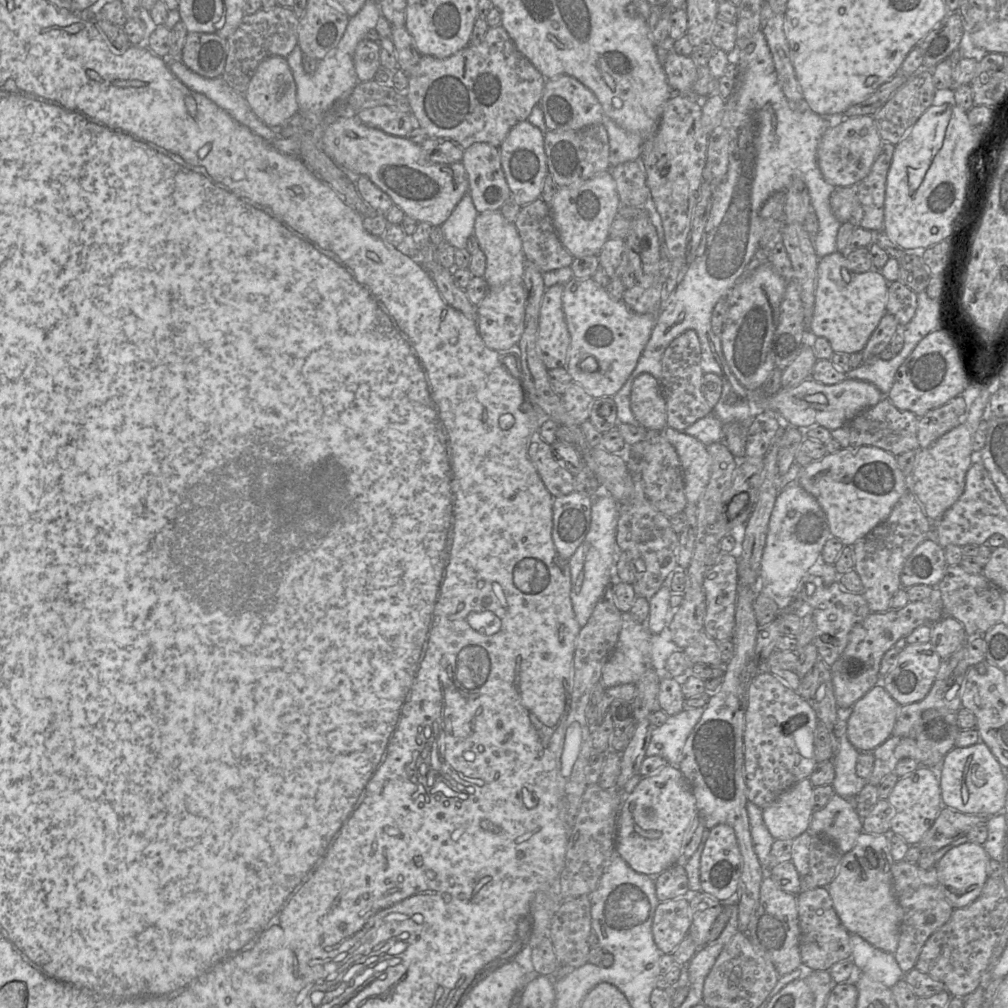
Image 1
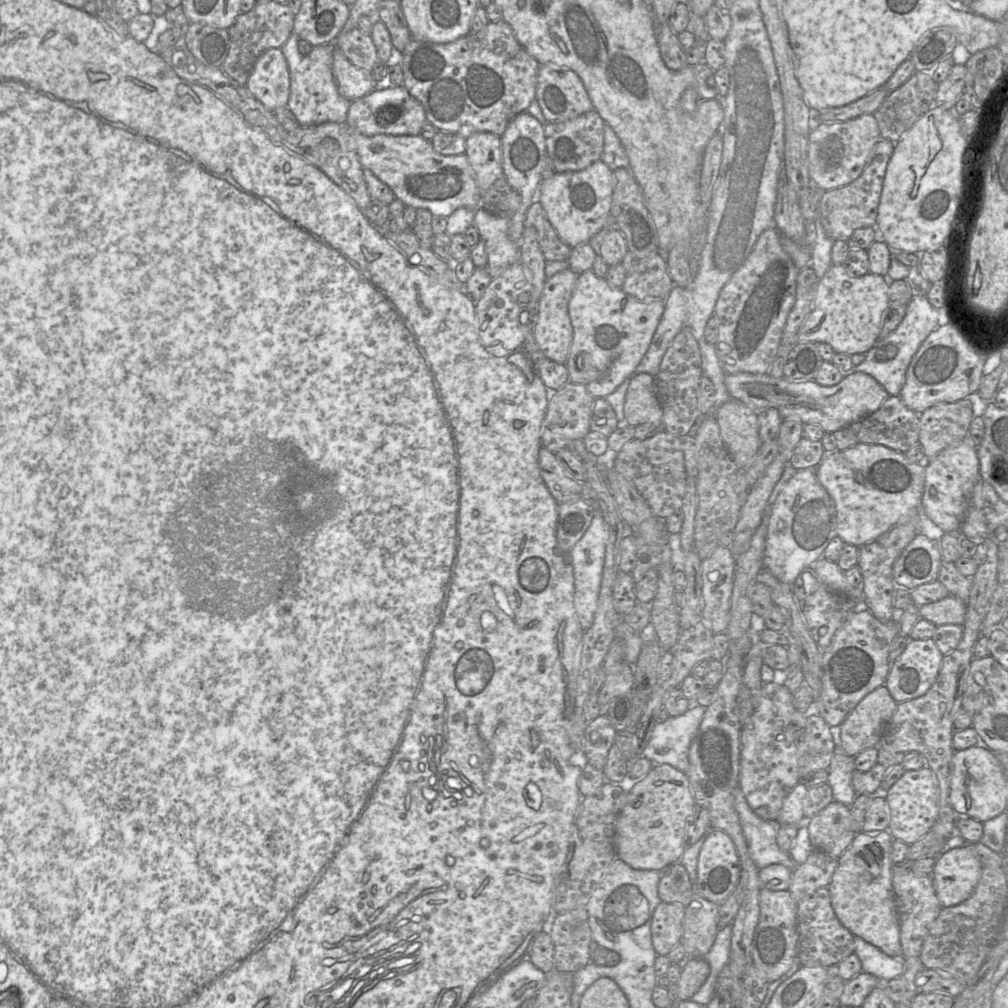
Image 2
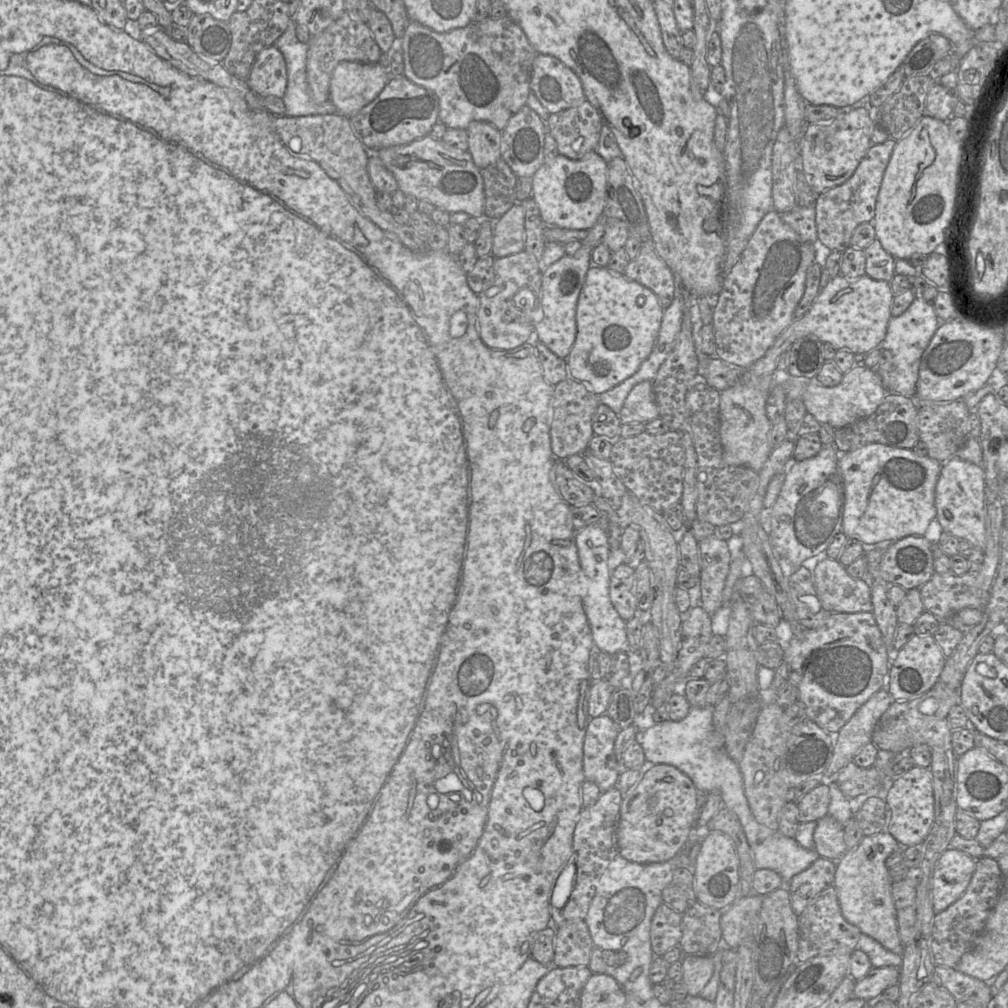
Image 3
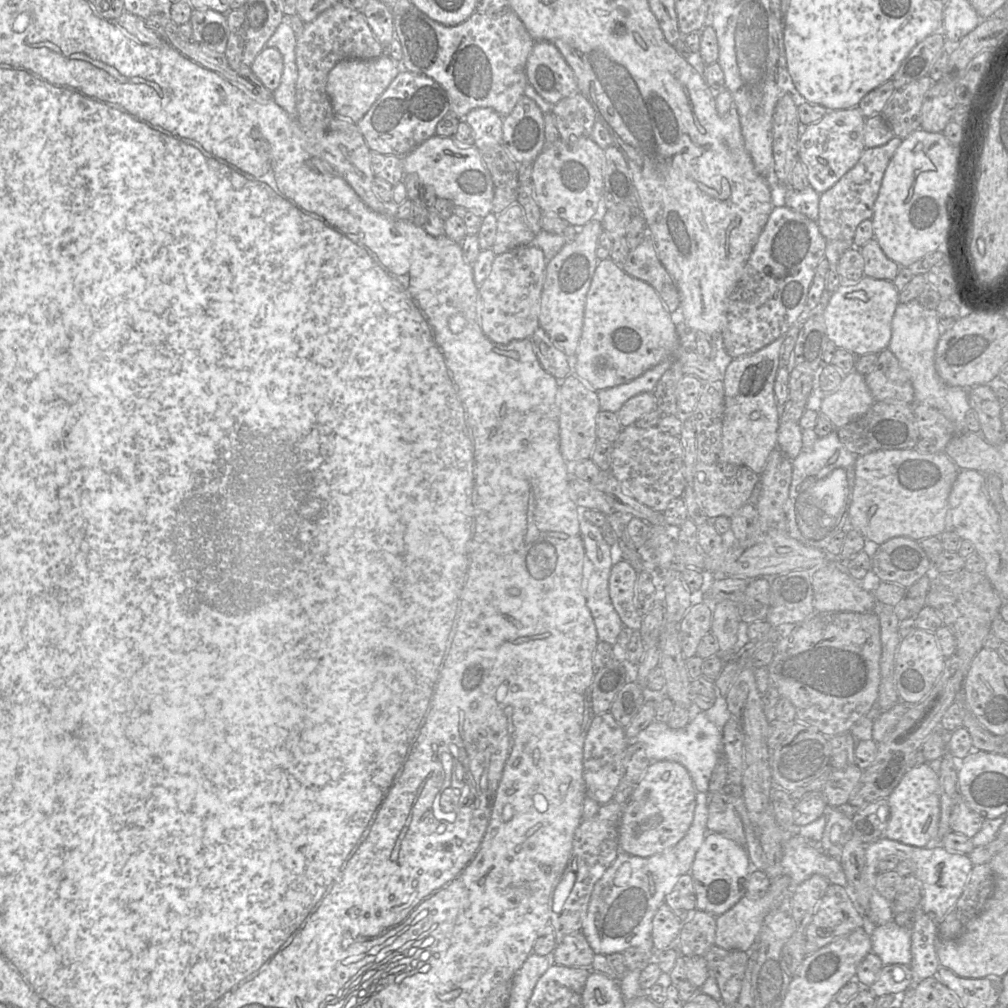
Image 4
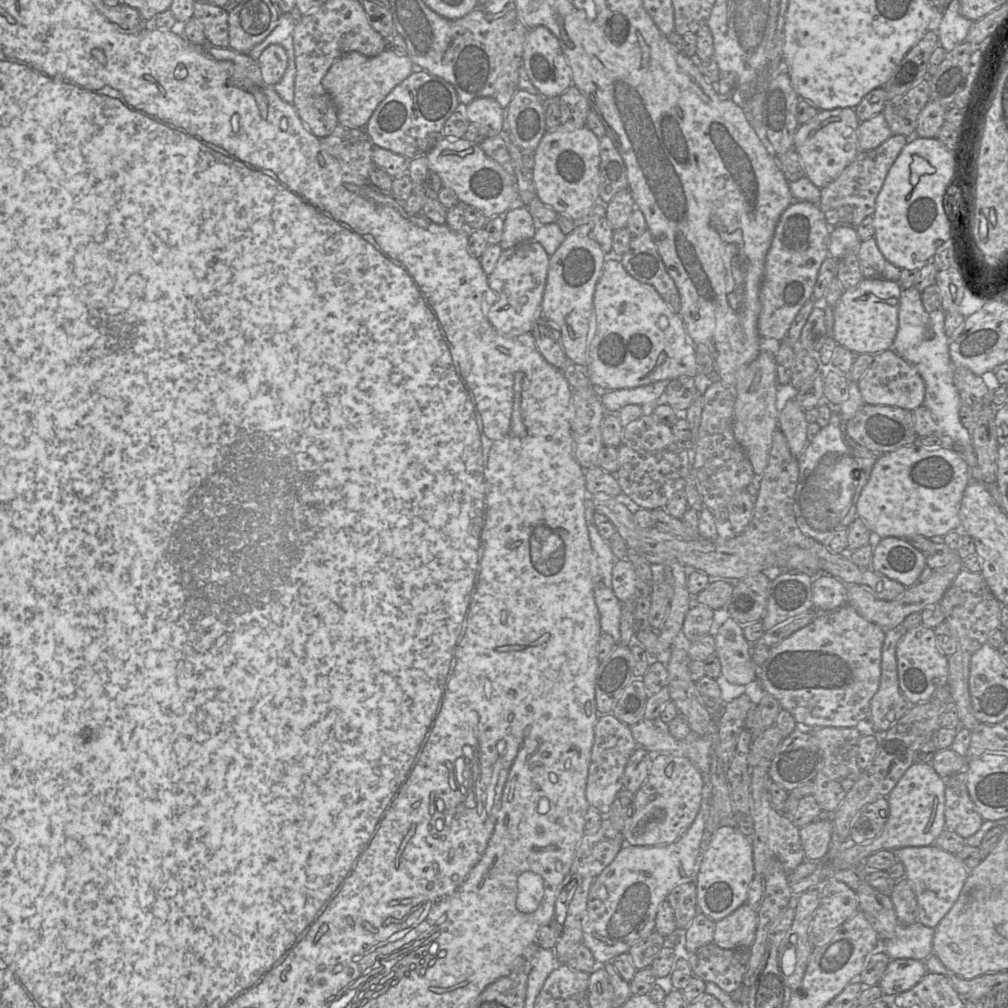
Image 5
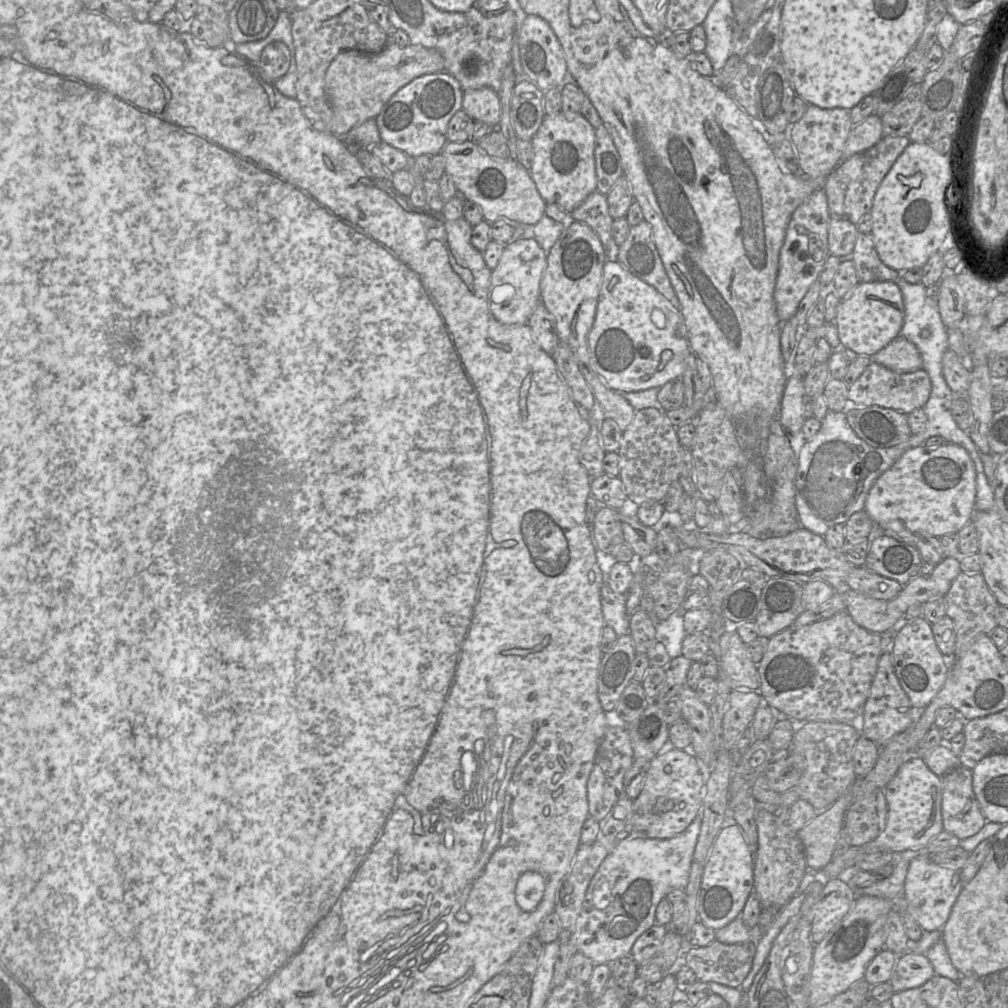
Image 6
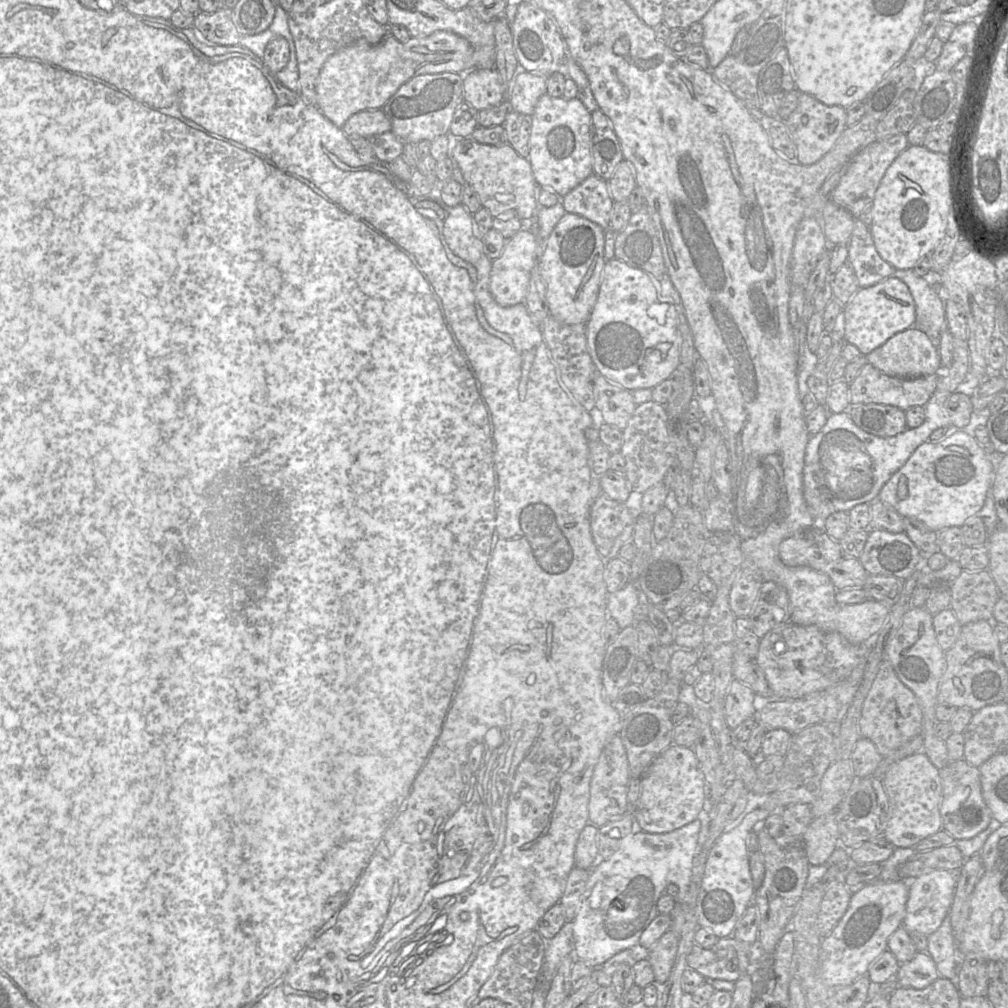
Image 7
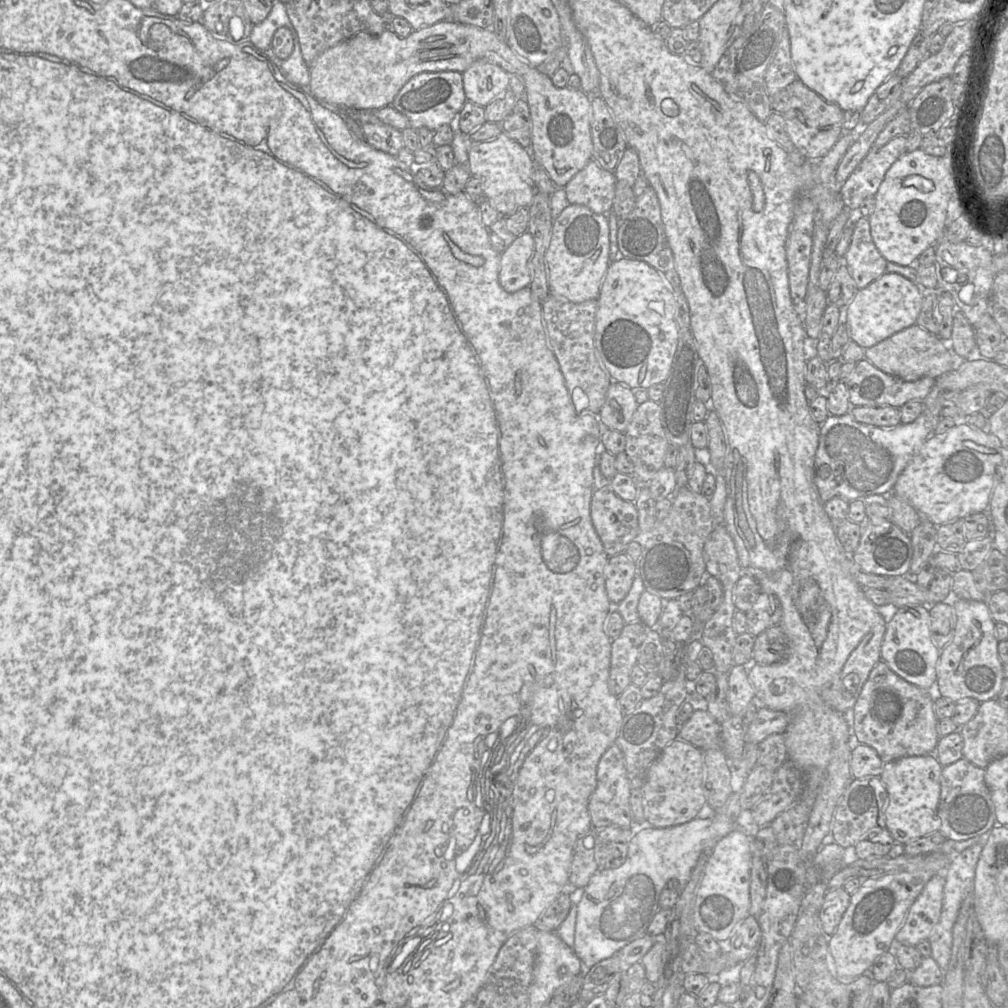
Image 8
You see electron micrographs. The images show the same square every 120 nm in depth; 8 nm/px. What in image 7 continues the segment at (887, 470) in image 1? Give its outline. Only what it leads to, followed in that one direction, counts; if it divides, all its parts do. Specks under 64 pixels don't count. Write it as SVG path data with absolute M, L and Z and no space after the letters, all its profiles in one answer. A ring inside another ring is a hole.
M959 429L941 441L928 440L921 444L882 487L878 499L893 507L902 517L919 520L928 528L939 532L948 527L961 527L968 518L979 513L987 492L992 487L994 475L994 465L976 439Z

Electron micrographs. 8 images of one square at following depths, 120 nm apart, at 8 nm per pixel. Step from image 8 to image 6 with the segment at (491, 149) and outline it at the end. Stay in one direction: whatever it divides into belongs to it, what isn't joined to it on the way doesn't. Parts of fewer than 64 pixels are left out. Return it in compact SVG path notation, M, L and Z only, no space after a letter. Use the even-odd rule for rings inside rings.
M471 139L447 142L442 150L445 172L452 178L457 195L476 203L483 219L490 224L502 219L506 222L535 225L545 215L546 203L527 170L517 159L493 158Z

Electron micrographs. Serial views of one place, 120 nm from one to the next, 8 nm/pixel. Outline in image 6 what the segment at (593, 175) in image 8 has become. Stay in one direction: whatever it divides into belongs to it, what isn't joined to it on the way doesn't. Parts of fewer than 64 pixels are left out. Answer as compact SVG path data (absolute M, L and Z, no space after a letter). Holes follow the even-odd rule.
M593 191L571 213L574 220L589 225L599 237L603 246L607 246L612 238L613 218L609 213L607 196Z

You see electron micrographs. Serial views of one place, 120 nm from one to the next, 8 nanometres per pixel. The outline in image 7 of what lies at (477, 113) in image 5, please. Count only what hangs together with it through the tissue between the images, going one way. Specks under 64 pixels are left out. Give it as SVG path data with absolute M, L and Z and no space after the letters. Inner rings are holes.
M495 68L472 69L463 75L464 102L477 111L499 105L504 99L504 85Z

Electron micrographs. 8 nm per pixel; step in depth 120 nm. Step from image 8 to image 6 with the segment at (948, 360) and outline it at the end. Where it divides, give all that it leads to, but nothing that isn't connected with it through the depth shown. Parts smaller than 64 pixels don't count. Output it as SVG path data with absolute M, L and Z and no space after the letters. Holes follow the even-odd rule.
M900 335L871 359L896 373L915 372L923 366L917 347Z

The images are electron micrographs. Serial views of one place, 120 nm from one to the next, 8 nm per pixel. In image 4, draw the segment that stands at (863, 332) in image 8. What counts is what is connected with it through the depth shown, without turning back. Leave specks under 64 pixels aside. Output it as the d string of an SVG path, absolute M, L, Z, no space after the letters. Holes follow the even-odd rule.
M864 276L856 284L840 285L831 295L823 312L827 335L837 348L843 348L856 357L879 354L888 348L892 335L892 320L899 304L899 292L893 281Z

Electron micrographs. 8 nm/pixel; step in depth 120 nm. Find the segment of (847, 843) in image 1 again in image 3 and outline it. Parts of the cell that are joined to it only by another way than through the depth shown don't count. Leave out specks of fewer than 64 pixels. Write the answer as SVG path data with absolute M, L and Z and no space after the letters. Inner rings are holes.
M829 814L816 821L813 840L813 849L817 854L833 861L838 861L848 850L844 840L844 826Z

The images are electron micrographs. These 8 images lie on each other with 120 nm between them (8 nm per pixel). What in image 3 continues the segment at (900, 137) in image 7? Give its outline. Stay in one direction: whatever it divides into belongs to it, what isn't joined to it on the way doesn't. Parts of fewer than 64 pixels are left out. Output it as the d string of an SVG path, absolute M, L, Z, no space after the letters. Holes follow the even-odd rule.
M888 138L883 143L871 145L847 181L819 194L816 200L816 225L817 243L822 249L844 251L850 246L854 229L861 223L873 220L884 171L896 142Z

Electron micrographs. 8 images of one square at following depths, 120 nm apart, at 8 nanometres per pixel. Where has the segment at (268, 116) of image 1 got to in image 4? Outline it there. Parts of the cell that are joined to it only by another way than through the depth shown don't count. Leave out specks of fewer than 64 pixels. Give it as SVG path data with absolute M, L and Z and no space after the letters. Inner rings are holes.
M265 47L256 56L250 68L267 89L274 91L280 84L283 66L283 56L279 50Z

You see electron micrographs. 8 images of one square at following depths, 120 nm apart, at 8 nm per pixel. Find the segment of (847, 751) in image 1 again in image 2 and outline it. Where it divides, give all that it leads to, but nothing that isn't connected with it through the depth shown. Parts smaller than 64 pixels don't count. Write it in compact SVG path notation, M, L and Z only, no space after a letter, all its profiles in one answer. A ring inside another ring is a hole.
M835 747L834 754L828 767L827 783L832 789L833 800L849 808L857 795L852 784L852 775L854 771L854 757L848 756L841 747Z

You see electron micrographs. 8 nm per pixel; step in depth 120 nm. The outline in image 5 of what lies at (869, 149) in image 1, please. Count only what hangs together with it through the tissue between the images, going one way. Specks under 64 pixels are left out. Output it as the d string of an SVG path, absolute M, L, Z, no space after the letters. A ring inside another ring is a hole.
M854 108L820 110L809 122L799 125L794 149L803 163L806 176L822 189L834 181L861 152L858 140L858 120Z

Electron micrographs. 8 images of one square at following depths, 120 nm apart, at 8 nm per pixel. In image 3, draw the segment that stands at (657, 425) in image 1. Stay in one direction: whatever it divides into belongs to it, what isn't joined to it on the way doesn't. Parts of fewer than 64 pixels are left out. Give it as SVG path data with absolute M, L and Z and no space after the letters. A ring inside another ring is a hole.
M642 381L629 392L619 413L621 424L647 423L659 418L653 381Z

